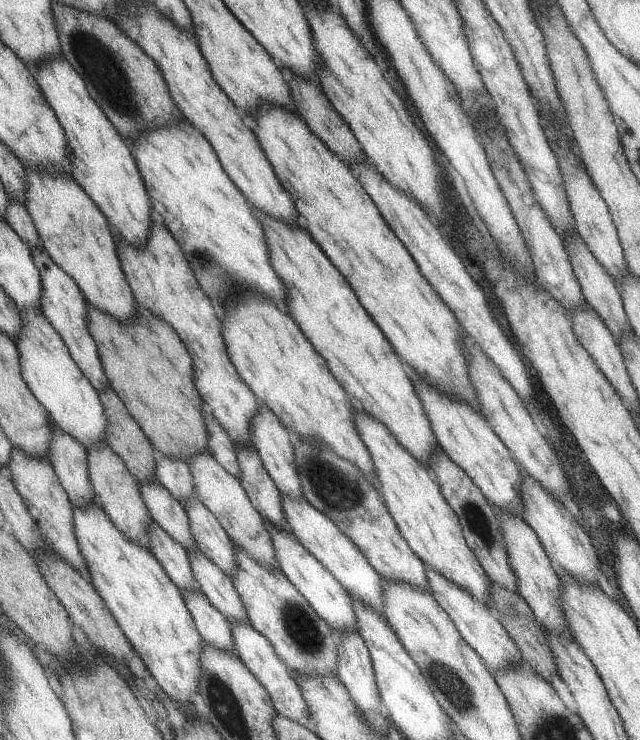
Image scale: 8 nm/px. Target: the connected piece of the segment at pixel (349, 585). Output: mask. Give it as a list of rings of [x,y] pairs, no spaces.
[[[282,496],[282,508],[284,508],[284,518],[293,536],[328,570],[328,574],[336,578],[336,582],[348,592],[350,598],[364,602],[366,606],[374,608],[384,620],[387,620],[384,600],[382,600],[383,579],[376,573],[376,570],[372,569],[358,546],[345,536],[328,516],[311,506],[306,499],[296,500],[296,498]]]

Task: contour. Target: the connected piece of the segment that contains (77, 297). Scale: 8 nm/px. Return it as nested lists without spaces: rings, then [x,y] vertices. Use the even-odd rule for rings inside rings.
[[[36,247],[31,249],[31,256],[36,269],[40,274],[41,296],[40,312],[44,314],[45,320],[51,325],[56,333],[66,344],[71,358],[91,383],[96,391],[108,387],[107,376],[103,372],[99,358],[96,342],[87,330],[87,303],[82,292],[78,289],[76,282],[66,272],[63,272],[49,257],[48,254]]]

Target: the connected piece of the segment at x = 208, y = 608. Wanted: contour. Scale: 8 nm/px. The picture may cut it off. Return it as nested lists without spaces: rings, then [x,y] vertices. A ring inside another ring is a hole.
[[[199,589],[181,594],[204,644],[218,647],[218,652],[228,651],[237,657],[229,620],[208,602]]]

